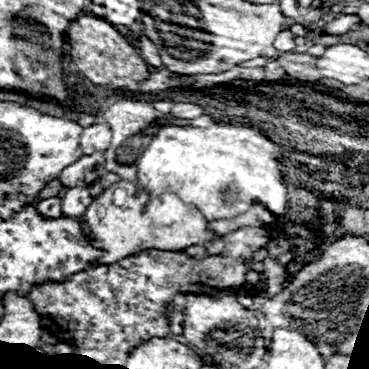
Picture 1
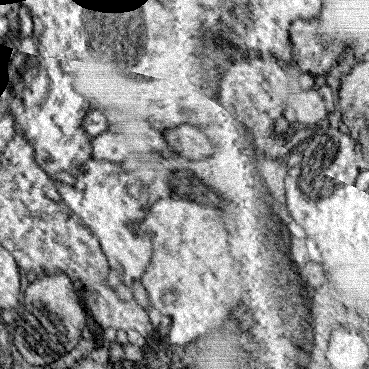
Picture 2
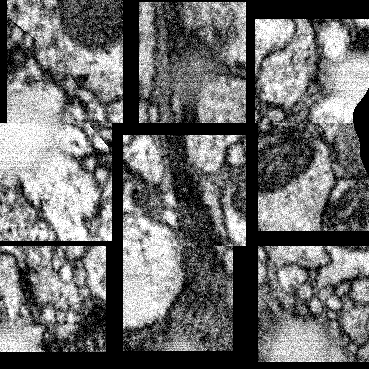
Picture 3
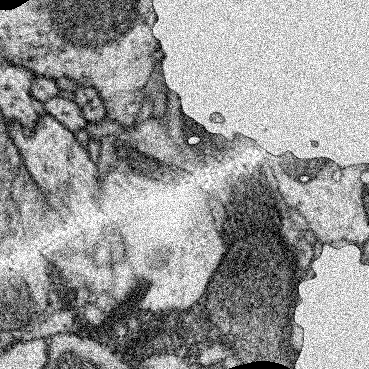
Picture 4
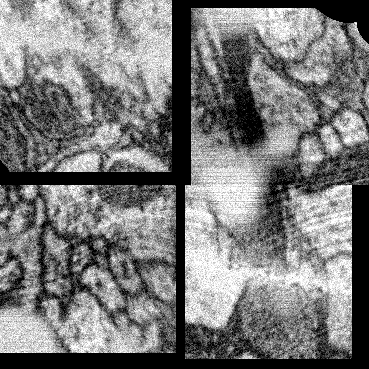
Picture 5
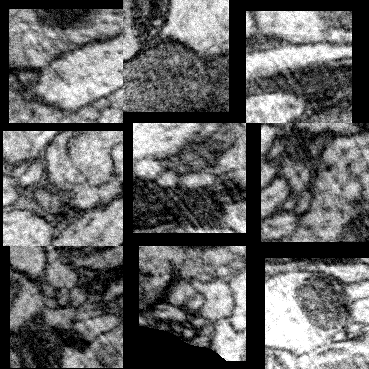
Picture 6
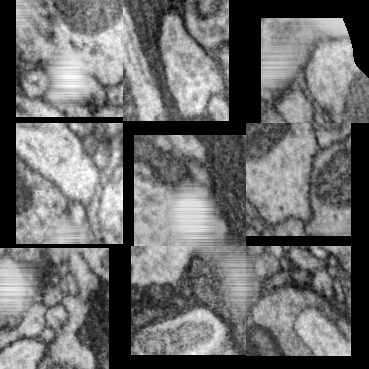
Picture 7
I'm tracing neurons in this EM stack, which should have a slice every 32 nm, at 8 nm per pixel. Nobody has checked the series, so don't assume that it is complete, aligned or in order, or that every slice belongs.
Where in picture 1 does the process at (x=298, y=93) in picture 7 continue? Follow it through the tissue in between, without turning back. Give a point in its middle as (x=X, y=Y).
(x=123, y=6)

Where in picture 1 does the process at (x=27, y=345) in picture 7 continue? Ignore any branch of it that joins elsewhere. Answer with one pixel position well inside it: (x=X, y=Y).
(x=292, y=362)

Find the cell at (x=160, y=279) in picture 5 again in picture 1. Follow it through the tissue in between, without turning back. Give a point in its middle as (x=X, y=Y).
(x=98, y=135)

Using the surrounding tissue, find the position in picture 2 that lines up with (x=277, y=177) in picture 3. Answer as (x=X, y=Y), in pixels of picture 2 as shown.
(x=326, y=184)

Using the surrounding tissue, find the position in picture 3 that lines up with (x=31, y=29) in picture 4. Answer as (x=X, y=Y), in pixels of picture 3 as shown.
(x=39, y=12)

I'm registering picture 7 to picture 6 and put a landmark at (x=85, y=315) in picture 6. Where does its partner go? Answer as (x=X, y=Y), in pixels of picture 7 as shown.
(x=73, y=289)

